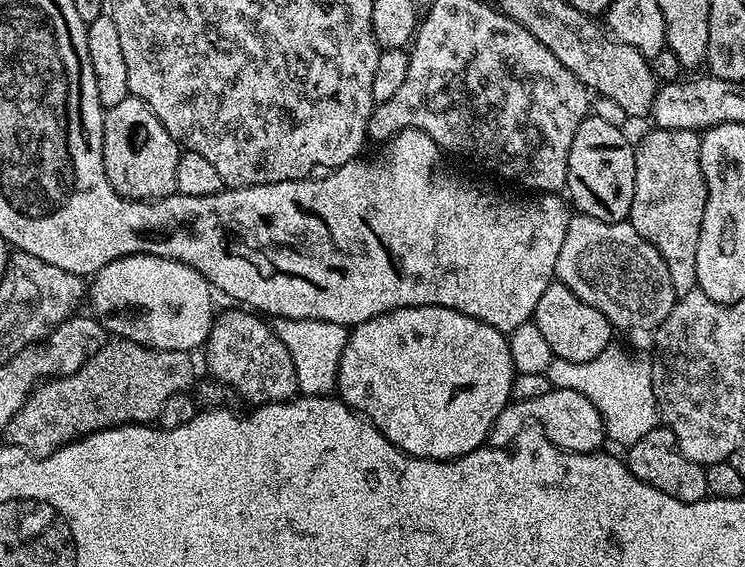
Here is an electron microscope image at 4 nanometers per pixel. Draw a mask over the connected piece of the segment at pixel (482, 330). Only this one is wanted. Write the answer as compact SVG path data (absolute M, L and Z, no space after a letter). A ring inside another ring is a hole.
M418 306L417 308L395 308L393 312L383 312L380 316L370 318L366 322L355 325L349 331L346 350L342 350L342 362L338 366L336 392L353 412L367 416L368 421L383 434L401 452L407 456L416 456L420 460L456 460L460 456L470 454L487 441L490 430L494 426L494 418L502 414L504 407L512 400L512 377L514 369L510 358L510 346L505 333L491 328L481 320L470 318L461 312L438 306Z

